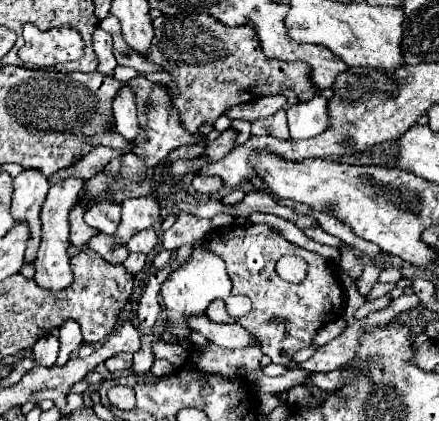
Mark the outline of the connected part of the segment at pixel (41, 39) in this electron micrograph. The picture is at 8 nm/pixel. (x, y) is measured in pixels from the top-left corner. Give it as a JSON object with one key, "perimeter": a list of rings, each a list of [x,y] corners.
{"perimeter":[[[33,24],[23,26],[25,44],[19,50],[21,60],[39,64],[41,68],[79,60],[83,52],[83,40],[75,26],[57,26],[53,30],[39,30]]]}

